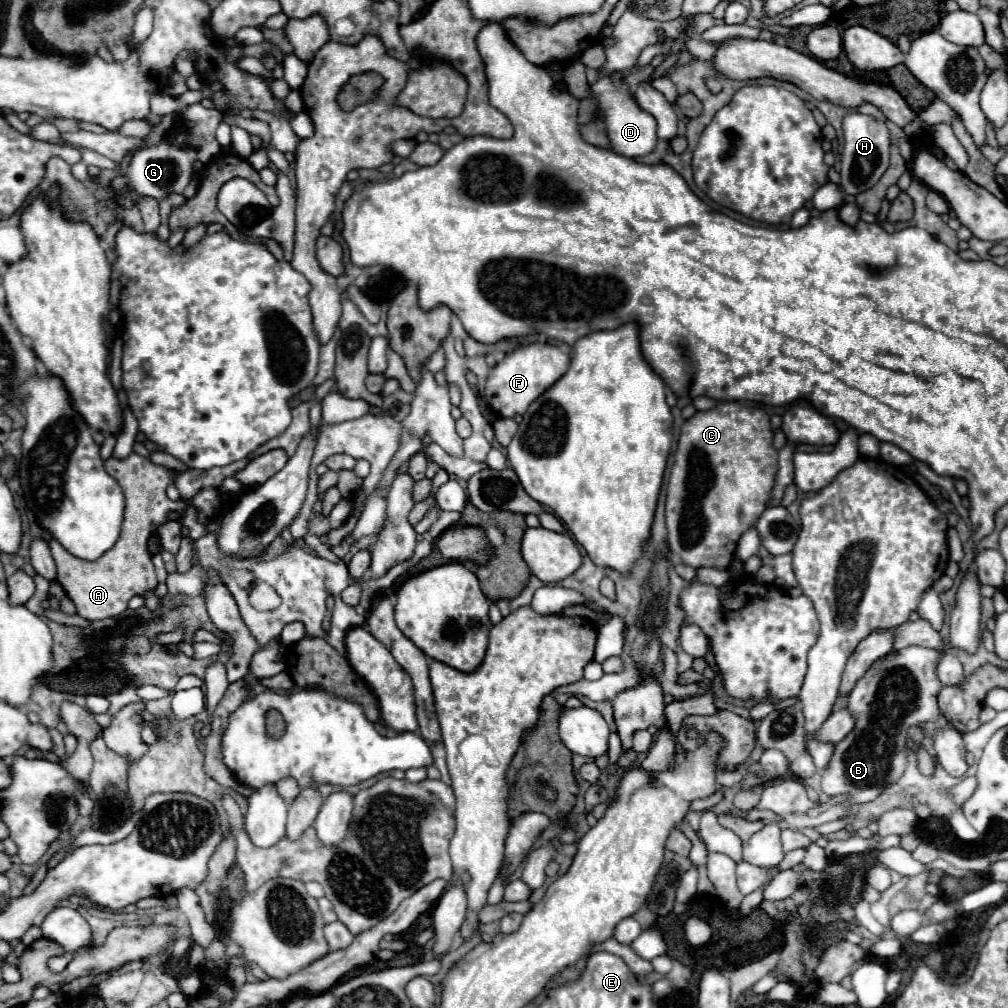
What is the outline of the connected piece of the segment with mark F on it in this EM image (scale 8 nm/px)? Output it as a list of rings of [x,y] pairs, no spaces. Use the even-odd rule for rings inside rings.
[[[534,342],[518,346],[516,350],[506,354],[504,360],[492,366],[486,380],[484,396],[494,412],[504,418],[514,418],[518,414],[524,414],[528,404],[532,404],[532,400],[536,400],[536,396],[540,396],[540,392],[544,392],[548,384],[554,384],[564,374],[564,368],[569,368],[569,364],[570,348],[565,344]]]

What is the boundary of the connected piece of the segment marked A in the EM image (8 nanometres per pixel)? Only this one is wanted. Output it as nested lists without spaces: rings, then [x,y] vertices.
[[[132,452],[124,460],[112,456],[104,462],[104,466],[106,472],[120,484],[126,496],[126,516],[118,542],[98,560],[88,562],[72,556],[60,542],[50,538],[50,548],[56,562],[56,580],[74,602],[78,616],[86,620],[118,616],[128,608],[128,600],[132,596],[144,594],[158,584],[152,556],[148,552],[148,538],[154,528],[162,526],[168,520],[178,520],[186,512],[186,502],[182,498],[174,502],[166,496],[166,486],[172,482],[172,474],[164,466],[156,466],[136,452]]]

